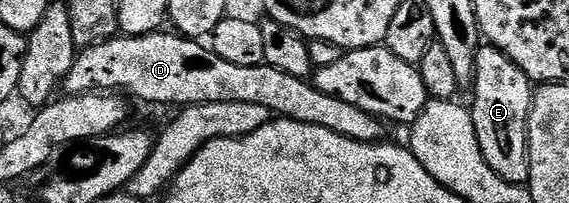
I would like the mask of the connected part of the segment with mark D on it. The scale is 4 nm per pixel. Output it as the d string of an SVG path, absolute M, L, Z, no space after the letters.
M156 31L143 37L116 35L110 41L102 41L100 45L86 46L75 58L65 89L71 95L122 91L124 94L132 93L151 105L177 105L176 107L255 103L267 107L276 118L325 127L354 141L378 142L385 128L380 118L353 103L345 103L333 95L325 95L310 80L285 75L285 71L277 71L266 63L253 67L237 67L237 63L228 63L226 59L221 59L221 55L217 55L206 44L171 31Z

